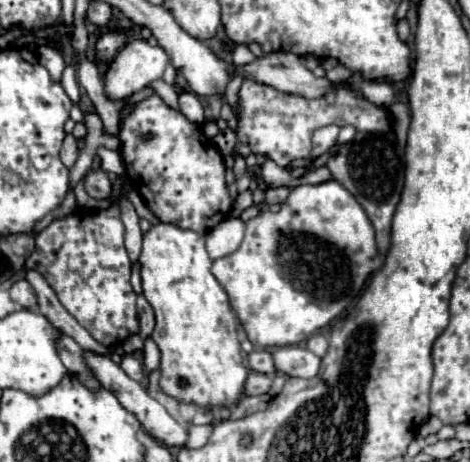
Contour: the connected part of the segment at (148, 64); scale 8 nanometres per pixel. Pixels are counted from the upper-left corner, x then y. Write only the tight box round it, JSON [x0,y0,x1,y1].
[103,40,169,100]

